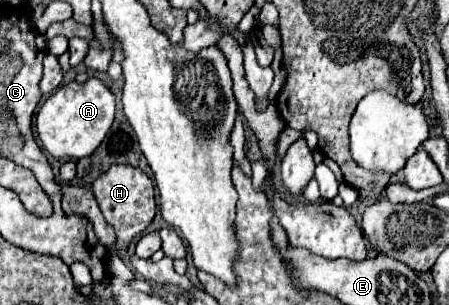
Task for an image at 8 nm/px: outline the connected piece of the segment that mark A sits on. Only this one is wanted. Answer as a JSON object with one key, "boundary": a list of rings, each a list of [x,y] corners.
{"boundary":[[[89,79],[87,83],[69,83],[57,89],[39,109],[37,113],[37,135],[47,153],[55,159],[81,159],[89,157],[105,139],[113,125],[115,117],[115,97],[113,93],[99,81]]]}

